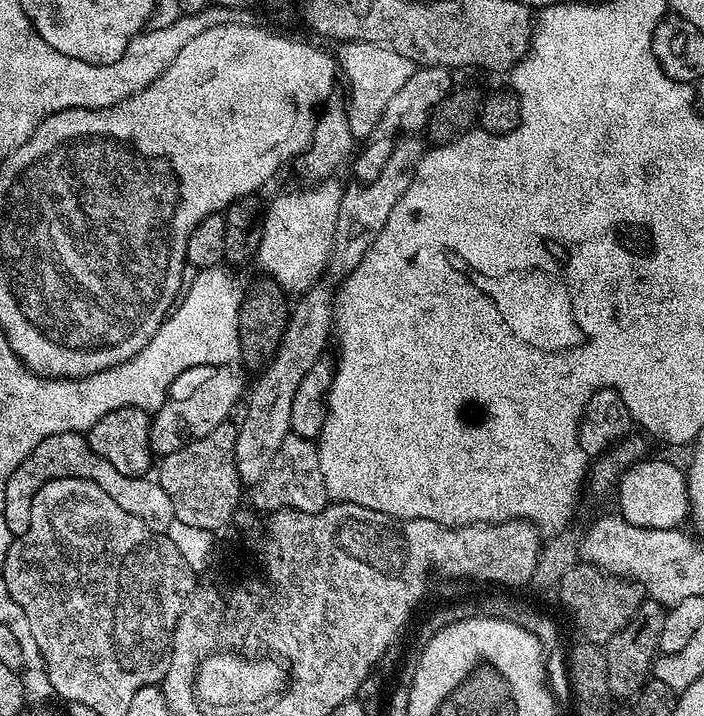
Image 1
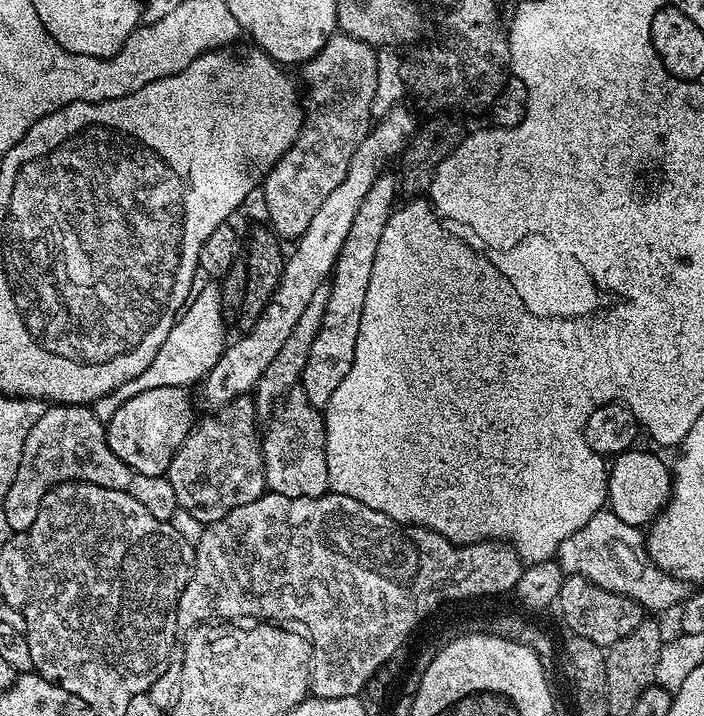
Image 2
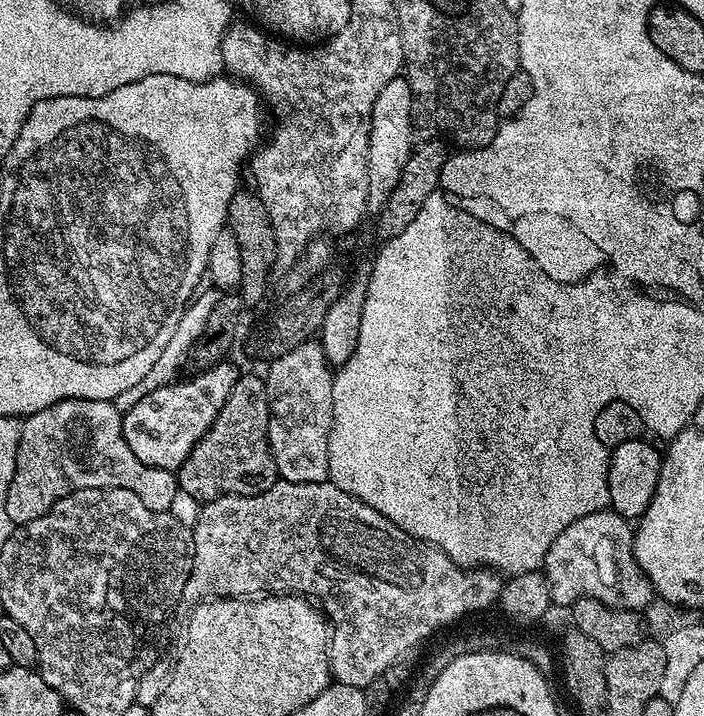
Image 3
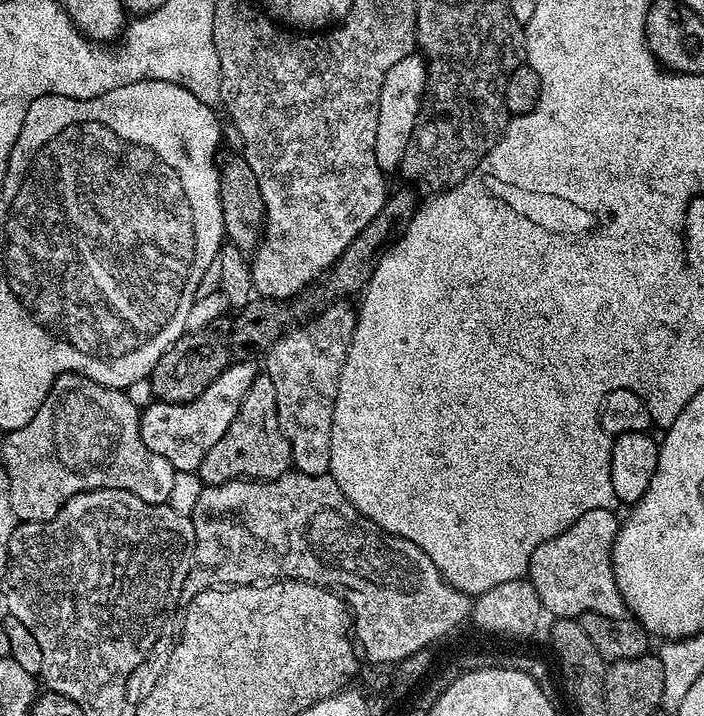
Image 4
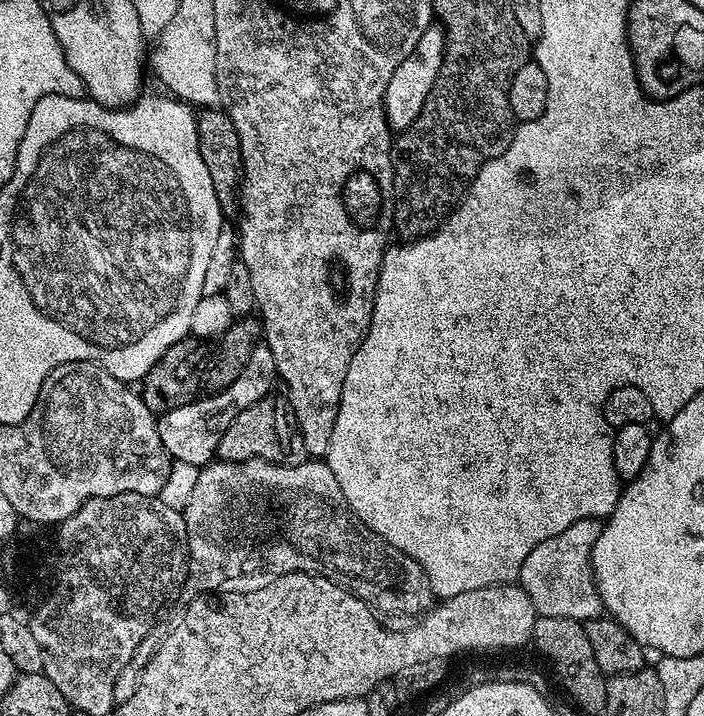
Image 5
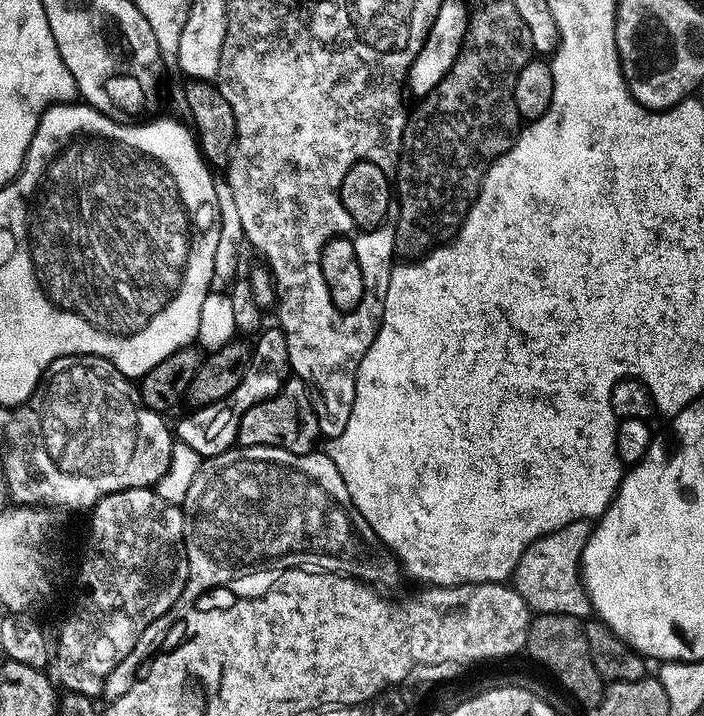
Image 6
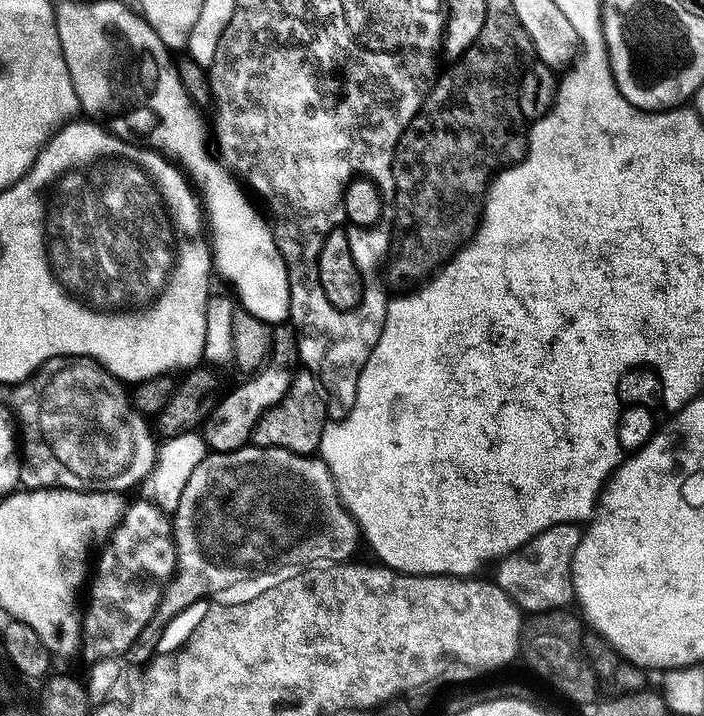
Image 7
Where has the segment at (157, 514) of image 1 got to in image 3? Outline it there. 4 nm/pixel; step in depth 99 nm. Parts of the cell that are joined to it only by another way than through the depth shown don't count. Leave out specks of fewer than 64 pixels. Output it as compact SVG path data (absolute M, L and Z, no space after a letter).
M59 400L46 410L27 417L20 426L20 449L16 455L16 473L6 494L6 514L10 514L13 525L29 524L34 518L45 516L66 494L83 488L121 488L138 494L143 504L155 512L167 512L174 494L178 490L178 480L164 468L146 466L134 458L134 450L126 446L124 418L119 408L111 400Z

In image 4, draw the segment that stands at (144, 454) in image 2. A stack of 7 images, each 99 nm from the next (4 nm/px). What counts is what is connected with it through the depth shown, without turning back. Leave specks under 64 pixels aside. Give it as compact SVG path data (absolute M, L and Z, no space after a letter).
M240 358L235 362L229 363L226 370L222 370L222 374L218 374L218 378L214 378L214 382L210 382L210 386L206 386L206 390L202 390L202 394L198 394L198 398L194 398L185 404L161 404L152 402L147 405L140 413L140 437L146 447L154 454L165 456L170 462L170 466L174 466L177 472L196 472L199 469L202 458L206 458L214 445L217 444L218 438L222 438L222 434L226 434L226 426L230 426L230 422L234 422L234 414L238 414L238 406L242 406L242 398L246 398L246 390L250 390L250 386L258 375L255 359Z

